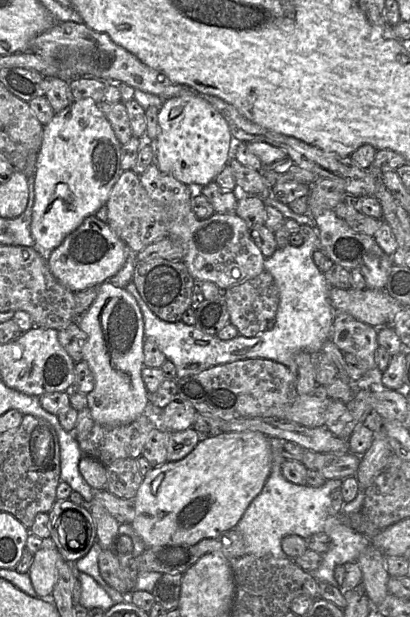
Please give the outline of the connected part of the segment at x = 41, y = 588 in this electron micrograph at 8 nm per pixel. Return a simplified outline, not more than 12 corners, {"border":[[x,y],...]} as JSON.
{"border":[[43,538],[28,571],[38,597],[50,596],[62,557]]}

